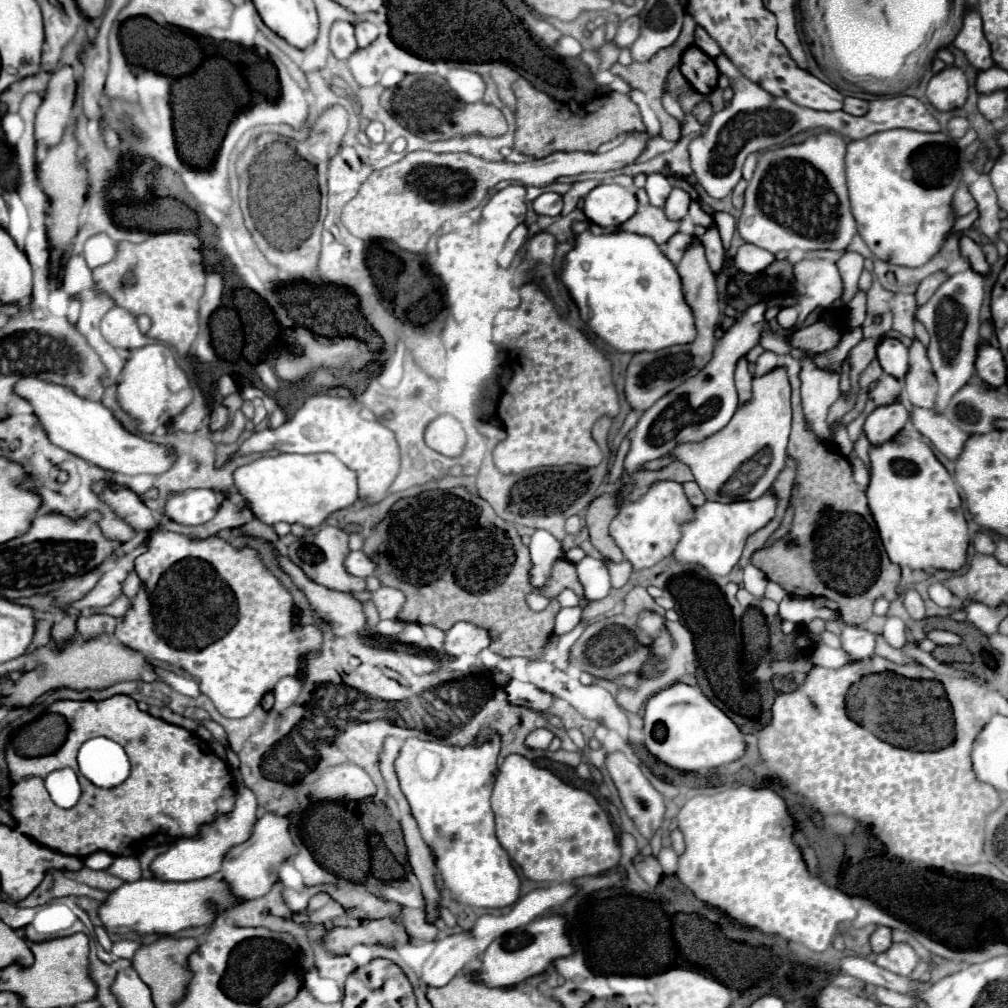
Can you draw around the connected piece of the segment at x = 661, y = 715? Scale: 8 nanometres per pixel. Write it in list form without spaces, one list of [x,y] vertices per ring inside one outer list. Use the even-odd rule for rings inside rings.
[[[680,682],[660,690],[648,700],[644,712],[644,744],[658,760],[684,772],[718,768],[736,762],[746,752],[746,742],[740,728],[718,706],[714,706],[700,688],[696,690],[696,686]],[[658,726],[666,726],[666,740],[662,742],[654,736]]]

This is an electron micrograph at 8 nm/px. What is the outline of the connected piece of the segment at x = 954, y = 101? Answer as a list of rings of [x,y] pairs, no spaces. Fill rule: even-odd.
[[[956,66],[944,68],[942,72],[930,78],[926,96],[930,104],[942,112],[964,106],[966,96],[968,96],[968,82],[966,82],[964,72]]]

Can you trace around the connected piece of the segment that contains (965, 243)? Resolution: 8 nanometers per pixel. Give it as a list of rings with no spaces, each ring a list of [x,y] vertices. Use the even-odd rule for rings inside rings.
[[[964,236],[964,238],[960,240],[960,254],[962,254],[962,258],[970,264],[970,268],[972,268],[974,272],[978,272],[978,274],[982,274],[982,276],[990,274],[990,264],[986,262],[986,258],[984,258],[984,254],[982,254],[980,244],[976,244],[976,242],[970,240],[968,236]]]

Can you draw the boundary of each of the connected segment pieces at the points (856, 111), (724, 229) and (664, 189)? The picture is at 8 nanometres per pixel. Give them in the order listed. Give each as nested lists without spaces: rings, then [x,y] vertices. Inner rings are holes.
[[[848,96],[844,98],[844,112],[848,114],[854,114],[854,116],[862,116],[868,112],[868,102],[862,100],[862,98],[854,98],[854,96]]]
[[[716,212],[714,214],[714,222],[720,230],[720,236],[722,236],[722,242],[724,242],[724,250],[730,248],[730,240],[732,240],[732,234],[736,230],[736,220],[730,216],[730,214],[724,214],[724,212]]]
[[[654,172],[654,174],[648,176],[644,188],[648,192],[648,198],[650,198],[652,206],[664,206],[664,202],[670,196],[670,190],[674,188],[674,184],[672,184],[670,176],[666,176],[662,172]]]

